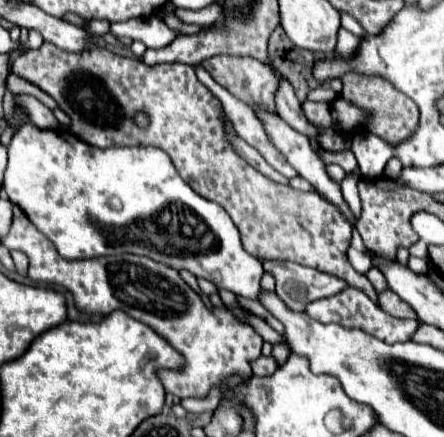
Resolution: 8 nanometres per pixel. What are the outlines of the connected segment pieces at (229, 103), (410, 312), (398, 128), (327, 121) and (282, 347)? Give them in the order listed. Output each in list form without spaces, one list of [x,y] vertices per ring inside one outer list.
[[[201,65],[195,67],[195,72],[198,80],[208,87],[213,95],[222,101],[222,105],[226,107],[226,113],[228,113],[226,117],[232,121],[234,131],[238,133],[238,137],[242,137],[248,145],[252,145],[254,149],[258,149],[260,155],[262,155],[278,173],[282,173],[282,175],[288,177],[288,179],[296,177],[298,173],[296,173],[294,167],[286,161],[286,157],[272,145],[272,141],[268,139],[268,135],[266,135],[262,123],[258,121],[258,117],[254,115],[254,111],[252,111],[250,107],[246,107],[242,101],[234,99],[234,95],[230,95],[224,87],[220,87]]]
[[[390,289],[382,291],[378,295],[378,301],[380,301],[380,307],[386,313],[394,315],[394,317],[400,317],[400,319],[416,319],[414,309],[408,303],[402,303],[402,299],[398,299],[398,295],[394,295]]]
[[[346,73],[342,81],[344,81],[344,89],[340,95],[370,113],[366,131],[378,135],[388,143],[400,143],[406,137],[410,137],[412,131],[416,131],[418,115],[420,115],[416,103],[408,95],[400,93],[392,83],[376,75],[360,75],[360,73]]]
[[[308,101],[302,103],[302,109],[306,117],[312,123],[318,123],[318,127],[325,129],[331,127],[334,123],[331,116],[331,104],[329,102]]]
[[[276,343],[276,345],[272,345],[272,347],[274,347],[274,349],[272,349],[272,357],[276,359],[278,365],[284,365],[286,359],[288,359],[288,355],[290,355],[288,345],[286,345],[286,343]]]

